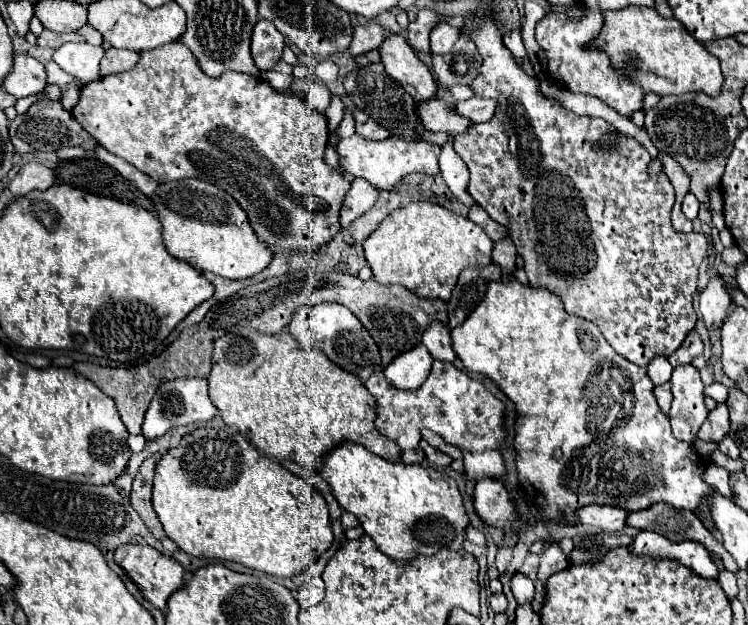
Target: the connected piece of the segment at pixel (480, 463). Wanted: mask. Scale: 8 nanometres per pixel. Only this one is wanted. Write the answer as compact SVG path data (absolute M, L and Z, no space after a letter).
M464 451L464 471L466 471L466 495L474 493L474 485L482 477L498 477L506 475L506 463L500 451L484 451L470 453Z

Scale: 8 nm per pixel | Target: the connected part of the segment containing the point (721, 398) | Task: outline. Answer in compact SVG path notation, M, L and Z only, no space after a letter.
M716 381L714 385L710 385L710 387L706 387L704 391L706 391L708 397L716 399L716 403L724 403L726 397L728 397L728 389L726 389L722 383L718 383L718 381Z

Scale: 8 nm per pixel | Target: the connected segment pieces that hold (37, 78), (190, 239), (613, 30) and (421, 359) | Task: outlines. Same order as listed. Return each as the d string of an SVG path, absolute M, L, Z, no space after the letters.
M16 53L14 57L14 69L8 75L8 81L4 81L2 89L12 93L14 97L28 97L38 95L46 87L46 69L40 61L28 55Z
M184 179L172 185L162 183L154 195L160 223L164 227L164 243L176 259L196 269L210 271L224 279L242 281L264 271L272 259L272 249L258 239L244 209L222 189L200 181Z
M630 5L620 11L604 11L602 31L594 41L584 45L586 51L598 49L608 55L612 69L622 71L630 81L642 87L644 93L682 95L688 91L720 93L724 83L720 63L710 55L678 19L664 19L652 7Z
M418 345L412 351L402 353L400 357L396 357L384 369L384 377L394 387L400 387L400 389L416 389L430 375L432 363L434 363L434 359L430 357L428 349L424 349L424 345Z

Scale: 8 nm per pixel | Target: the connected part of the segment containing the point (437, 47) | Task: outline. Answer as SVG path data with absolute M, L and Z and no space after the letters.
M438 21L436 27L430 33L430 47L434 55L446 55L450 53L450 49L454 47L454 43L458 41L460 33L456 27L452 27L446 21Z

